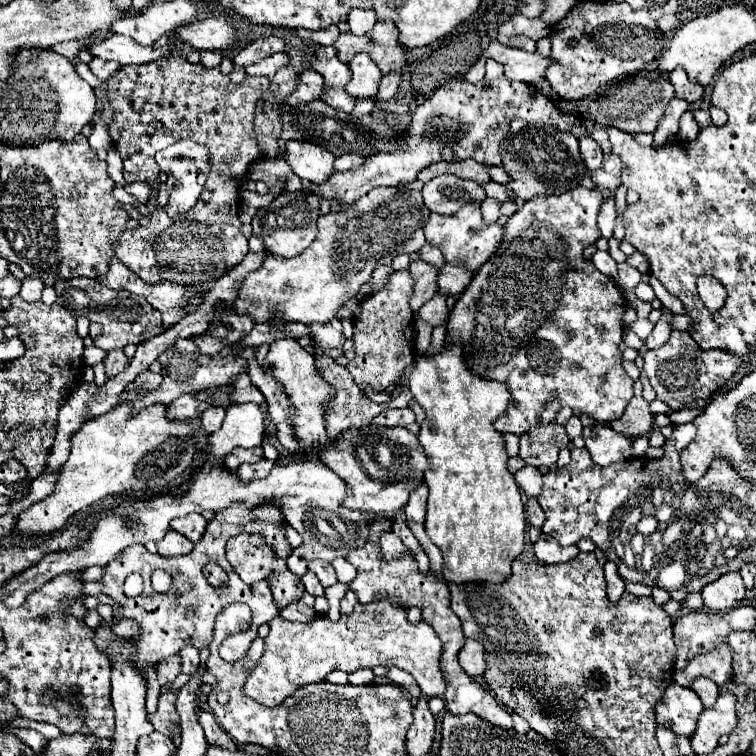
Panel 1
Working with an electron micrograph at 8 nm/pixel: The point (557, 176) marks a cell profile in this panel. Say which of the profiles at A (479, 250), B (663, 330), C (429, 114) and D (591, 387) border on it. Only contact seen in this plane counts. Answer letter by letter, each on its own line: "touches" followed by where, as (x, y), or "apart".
A: apart
B: apart
C: touches (526, 121)
D: touches (551, 194)

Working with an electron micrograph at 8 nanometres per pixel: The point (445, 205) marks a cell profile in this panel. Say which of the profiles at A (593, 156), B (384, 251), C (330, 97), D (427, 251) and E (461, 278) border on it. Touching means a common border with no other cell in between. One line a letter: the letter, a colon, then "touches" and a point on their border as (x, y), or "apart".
A: apart
B: touches (424, 203)
C: apart
D: apart
E: apart

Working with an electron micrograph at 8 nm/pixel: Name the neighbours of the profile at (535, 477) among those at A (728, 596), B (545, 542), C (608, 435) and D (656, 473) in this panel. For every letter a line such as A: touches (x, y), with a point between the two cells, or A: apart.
A: apart
B: apart
C: apart
D: touches (541, 486)

